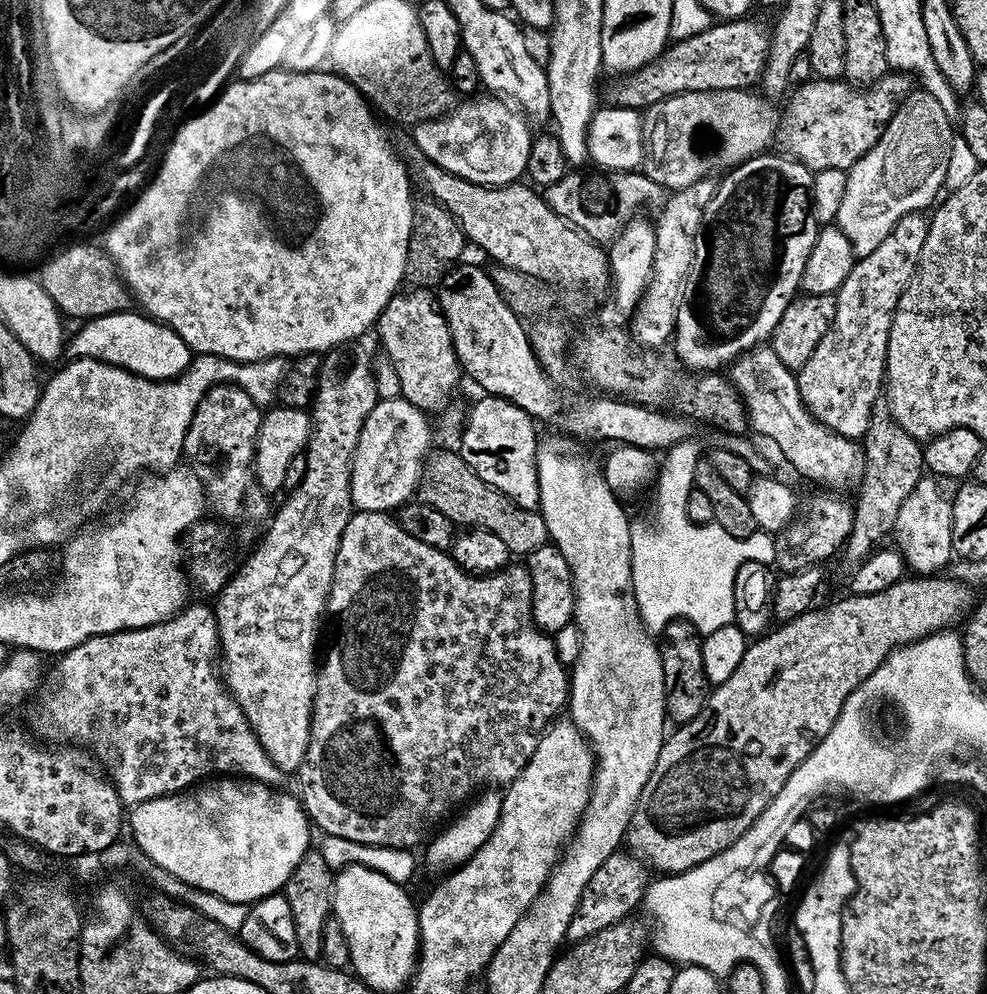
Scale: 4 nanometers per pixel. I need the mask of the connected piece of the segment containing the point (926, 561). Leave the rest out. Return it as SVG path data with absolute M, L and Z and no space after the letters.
M925 478L918 482L914 494L906 498L906 506L902 506L902 514L898 514L898 522L894 533L894 540L897 540L898 551L904 557L904 562L913 573L919 574L924 578L932 578L947 566L951 560L954 560L956 547L954 546L954 510L953 501L944 497L944 492L936 484L937 481L932 478Z

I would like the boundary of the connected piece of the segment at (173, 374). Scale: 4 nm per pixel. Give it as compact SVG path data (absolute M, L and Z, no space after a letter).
M135 311L115 312L112 316L87 321L81 327L84 329L76 336L75 355L85 360L101 360L104 364L132 372L147 380L176 380L192 364L192 348L186 346L182 338L178 338L173 328L167 328L159 320Z

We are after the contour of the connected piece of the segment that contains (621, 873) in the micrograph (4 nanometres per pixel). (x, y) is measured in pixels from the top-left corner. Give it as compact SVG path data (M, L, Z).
M631 854L611 856L602 866L602 870L594 874L590 886L586 886L586 894L582 894L582 902L570 922L568 940L577 945L602 934L602 930L610 930L615 924L625 923L631 917L628 915L636 907L639 909L643 905L649 883L650 872L644 861L636 859Z

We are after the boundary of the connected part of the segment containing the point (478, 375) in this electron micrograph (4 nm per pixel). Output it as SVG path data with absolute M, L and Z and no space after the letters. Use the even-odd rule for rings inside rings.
M463 264L449 272L439 289L438 299L452 331L463 371L467 375L469 372L485 388L484 392L489 397L513 403L536 422L557 420L576 436L588 440L613 440L613 445L644 448L653 454L676 448L697 435L695 426L688 418L652 406L629 404L619 398L578 402L560 396L556 389L557 381L536 357L529 329L524 329L525 321L510 310L506 298L502 298L487 271L484 273L472 264Z

